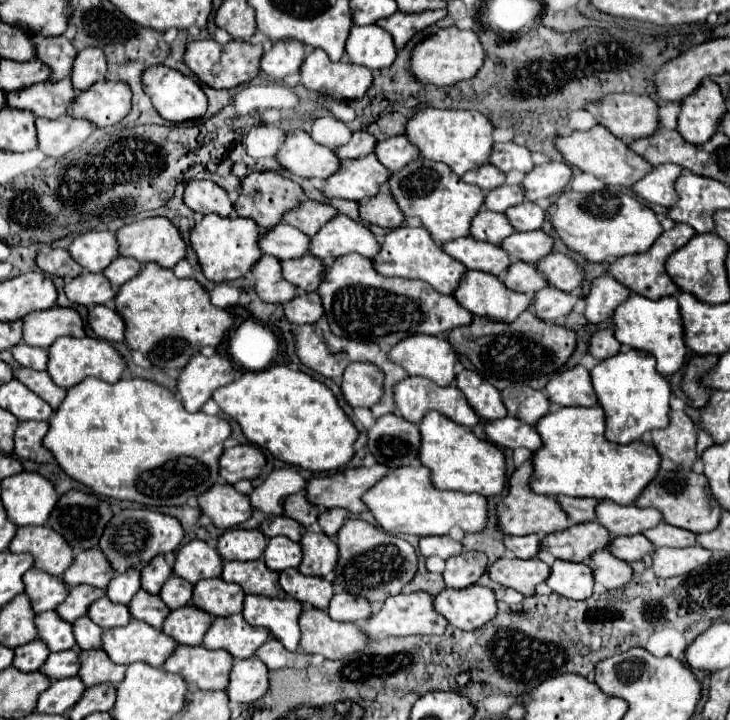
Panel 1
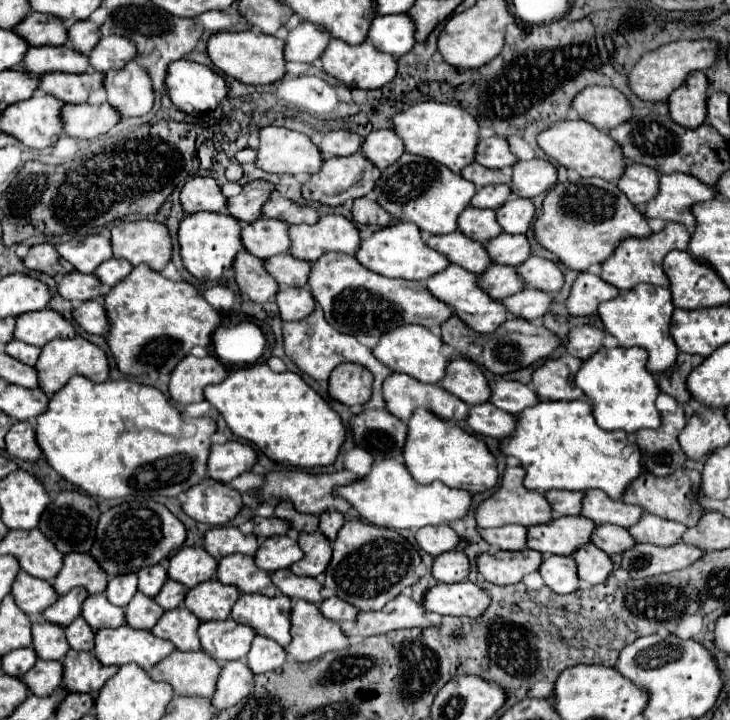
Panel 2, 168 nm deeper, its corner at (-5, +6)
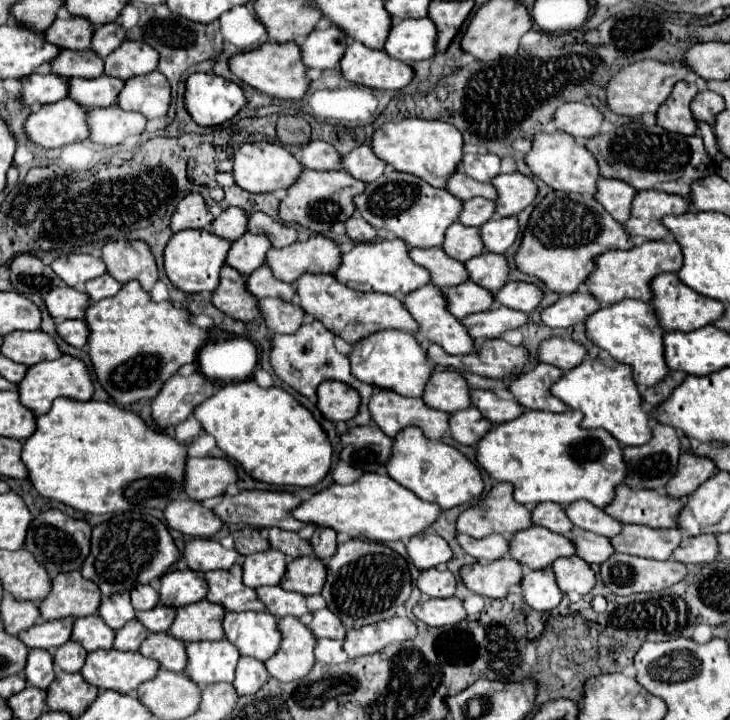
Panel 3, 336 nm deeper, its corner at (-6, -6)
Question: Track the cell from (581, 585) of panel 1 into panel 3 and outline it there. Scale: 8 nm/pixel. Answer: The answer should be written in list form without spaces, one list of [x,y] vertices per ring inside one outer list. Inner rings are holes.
[[[525,568],[523,580],[521,580],[525,602],[541,612],[553,610],[563,600],[563,592],[559,592],[559,586],[555,584],[555,574],[551,568],[541,570],[529,570]]]

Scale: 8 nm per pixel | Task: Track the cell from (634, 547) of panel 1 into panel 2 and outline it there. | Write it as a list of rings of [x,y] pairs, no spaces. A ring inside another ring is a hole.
[[[614,524],[596,526],[590,542],[606,554],[622,554],[626,548],[630,548],[630,544],[634,544],[634,540],[630,540],[628,530]]]

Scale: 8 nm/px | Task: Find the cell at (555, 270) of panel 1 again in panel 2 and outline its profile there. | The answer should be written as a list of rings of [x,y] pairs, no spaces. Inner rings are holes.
[[[530,256],[526,262],[522,262],[516,268],[516,272],[526,286],[532,286],[546,294],[558,292],[564,284],[564,276],[558,270],[558,266],[550,260],[538,258],[538,256]]]

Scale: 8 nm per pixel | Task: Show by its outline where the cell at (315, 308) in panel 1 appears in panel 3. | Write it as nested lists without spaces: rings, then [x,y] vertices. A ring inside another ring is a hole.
[[[263,298],[259,300],[261,314],[267,322],[267,328],[273,334],[291,334],[301,328],[305,312],[295,302],[285,302],[279,298]]]

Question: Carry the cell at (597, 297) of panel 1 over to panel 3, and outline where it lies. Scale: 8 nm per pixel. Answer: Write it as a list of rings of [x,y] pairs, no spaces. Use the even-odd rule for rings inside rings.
[[[577,290],[573,294],[561,296],[553,306],[545,308],[541,318],[551,328],[569,328],[577,322],[585,322],[587,316],[595,314],[599,308],[601,304],[587,290]]]

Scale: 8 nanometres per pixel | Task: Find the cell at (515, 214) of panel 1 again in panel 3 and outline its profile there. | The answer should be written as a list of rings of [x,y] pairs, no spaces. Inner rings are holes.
[[[515,216],[509,218],[491,218],[481,226],[481,238],[487,250],[495,254],[507,252],[507,248],[517,240],[519,236],[519,220]]]

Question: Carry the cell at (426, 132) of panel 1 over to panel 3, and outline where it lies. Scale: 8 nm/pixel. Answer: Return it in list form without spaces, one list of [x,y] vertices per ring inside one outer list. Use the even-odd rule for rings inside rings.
[[[405,118],[401,122],[383,124],[373,134],[371,148],[375,148],[375,154],[395,170],[423,178],[435,188],[445,188],[451,174],[455,174],[463,162],[463,136],[453,124],[443,120]]]

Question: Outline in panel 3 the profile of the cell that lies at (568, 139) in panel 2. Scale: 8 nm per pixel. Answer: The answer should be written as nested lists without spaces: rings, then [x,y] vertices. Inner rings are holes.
[[[555,132],[555,134],[537,134],[533,138],[533,150],[525,156],[527,166],[531,172],[549,184],[553,190],[563,192],[579,192],[579,194],[595,194],[595,184],[599,182],[599,166],[595,164],[595,156],[587,152],[585,146],[577,144],[573,136],[567,136],[567,132]]]

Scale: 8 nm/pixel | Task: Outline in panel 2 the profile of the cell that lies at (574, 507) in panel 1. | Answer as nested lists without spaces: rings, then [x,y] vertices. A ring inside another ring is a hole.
[[[550,490],[544,494],[556,516],[578,516],[582,508],[582,492],[568,490]]]

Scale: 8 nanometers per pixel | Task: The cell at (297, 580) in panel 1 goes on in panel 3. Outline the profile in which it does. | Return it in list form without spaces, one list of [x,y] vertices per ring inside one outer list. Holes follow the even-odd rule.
[[[263,586],[263,588],[257,588],[257,594],[259,594],[259,600],[263,600],[263,604],[267,606],[267,610],[277,618],[283,618],[287,614],[301,618],[309,614],[303,594],[287,592],[281,586]]]

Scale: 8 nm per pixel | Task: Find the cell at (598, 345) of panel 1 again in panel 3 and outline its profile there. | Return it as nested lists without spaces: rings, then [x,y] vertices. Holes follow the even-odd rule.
[[[549,338],[539,346],[539,360],[561,368],[563,372],[579,366],[587,356],[583,344],[565,338]]]

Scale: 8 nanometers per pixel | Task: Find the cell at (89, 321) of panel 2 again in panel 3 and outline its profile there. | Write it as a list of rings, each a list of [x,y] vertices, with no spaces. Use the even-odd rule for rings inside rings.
[[[83,318],[79,320],[63,320],[57,324],[57,332],[61,334],[61,338],[75,346],[75,348],[85,348],[87,346],[87,336],[89,336],[89,328],[87,322]]]

